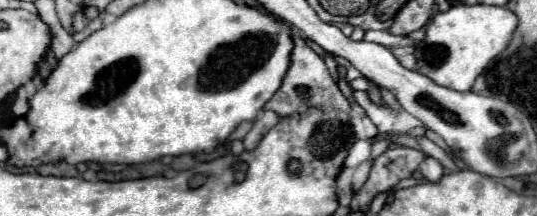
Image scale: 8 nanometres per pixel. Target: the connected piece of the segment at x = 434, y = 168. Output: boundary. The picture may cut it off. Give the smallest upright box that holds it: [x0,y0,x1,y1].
[419,157,443,181]

